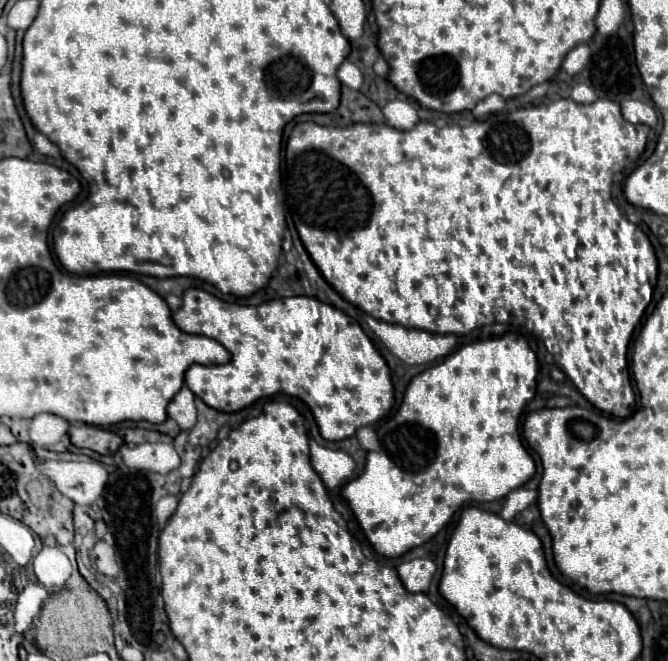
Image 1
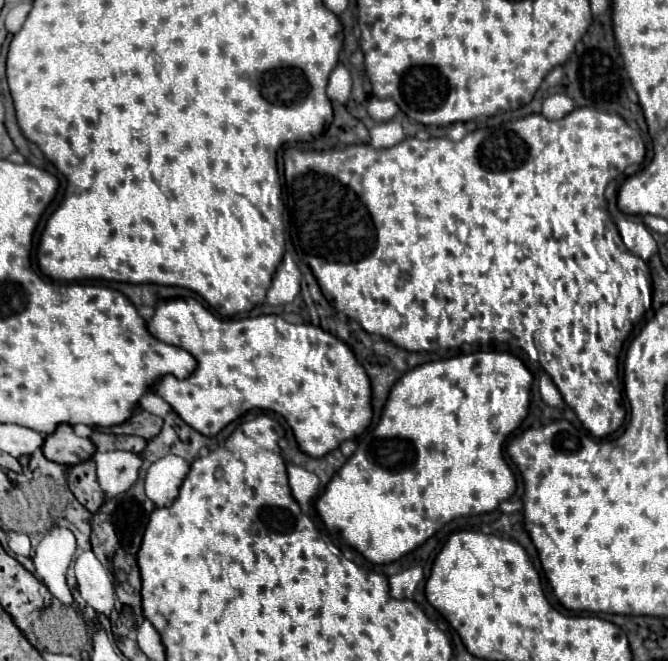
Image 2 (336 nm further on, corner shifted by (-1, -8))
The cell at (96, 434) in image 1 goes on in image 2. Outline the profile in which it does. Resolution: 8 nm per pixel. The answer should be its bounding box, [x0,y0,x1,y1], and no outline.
[42,425,96,465]

